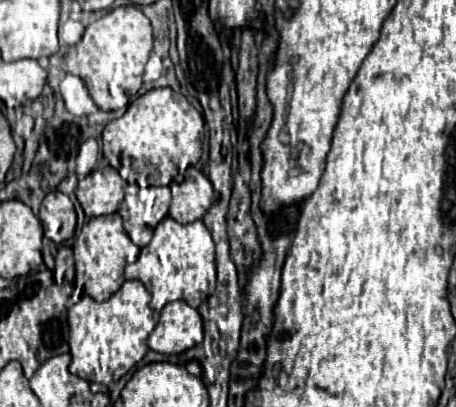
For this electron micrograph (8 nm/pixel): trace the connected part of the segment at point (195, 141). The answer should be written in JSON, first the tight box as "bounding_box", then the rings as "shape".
{"bounding_box":[102,87,203,185],"shape":[[[162,87],[134,99],[122,117],[104,127],[102,153],[128,183],[134,183],[134,175],[140,175],[140,171],[148,167],[148,185],[168,185],[180,167],[198,163],[202,155],[203,138],[203,115],[186,101],[182,93]]]}

